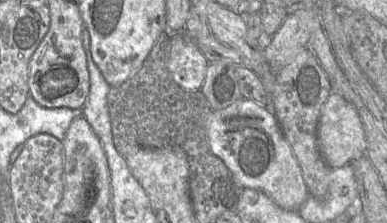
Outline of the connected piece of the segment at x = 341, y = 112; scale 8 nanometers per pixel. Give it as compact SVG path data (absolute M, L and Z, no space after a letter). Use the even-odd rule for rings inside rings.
M335 92L330 93L321 109L317 138L321 156L330 168L351 164L367 154L366 135L357 109Z

